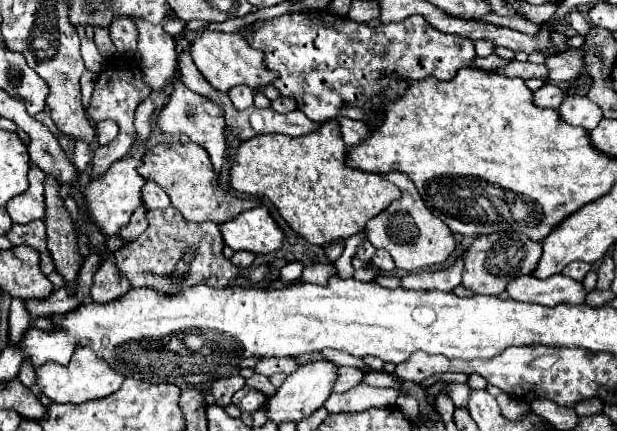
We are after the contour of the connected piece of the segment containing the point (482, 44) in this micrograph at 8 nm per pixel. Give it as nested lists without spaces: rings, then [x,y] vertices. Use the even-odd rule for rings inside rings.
[[[477,39],[477,41],[475,41],[475,51],[477,51],[479,57],[493,55],[493,51],[495,51],[495,43],[489,41],[489,39]]]

